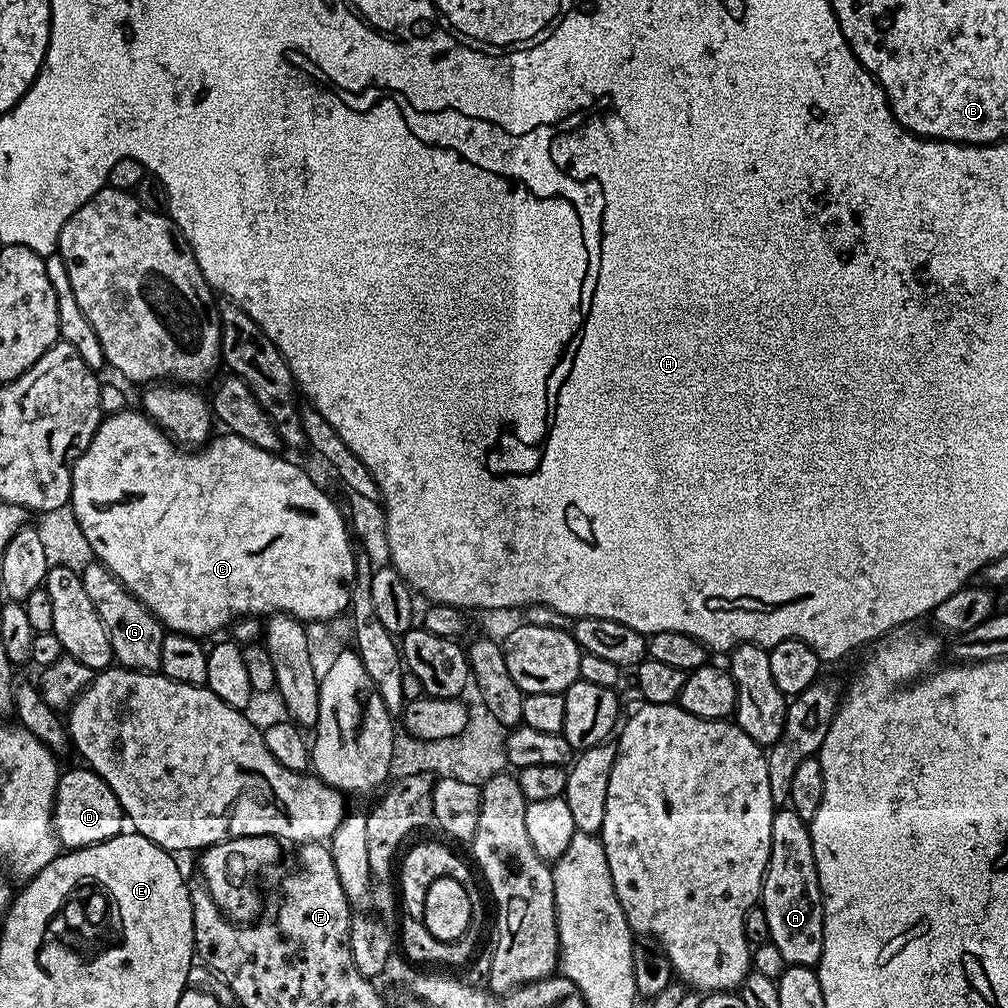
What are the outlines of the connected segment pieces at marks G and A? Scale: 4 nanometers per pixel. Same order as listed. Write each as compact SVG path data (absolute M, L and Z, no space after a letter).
M99 562L91 563L80 572L82 586L86 586L86 594L90 597L90 602L94 602L98 618L102 618L102 626L106 626L113 661L130 672L159 673L162 642L166 635L164 625L143 602L134 598L134 594L127 592L122 582L107 566Z
M780 808L773 813L771 822L771 854L765 872L764 885L761 888L760 906L766 914L770 926L769 941L781 951L782 958L791 965L815 967L824 949L824 904L817 876L817 864L814 862L815 844L807 821L799 818L791 808Z

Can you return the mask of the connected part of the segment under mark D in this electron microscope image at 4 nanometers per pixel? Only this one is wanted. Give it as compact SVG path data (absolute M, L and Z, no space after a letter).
M79 766L61 771L56 787L56 807L54 827L56 836L65 849L89 848L91 844L101 844L119 836L126 828L126 817L114 790L98 773L87 766Z

